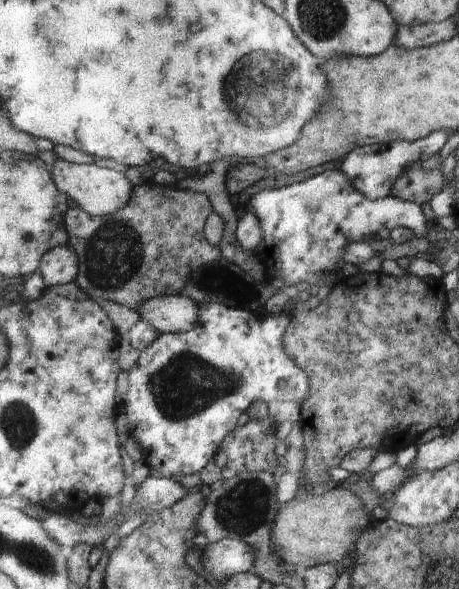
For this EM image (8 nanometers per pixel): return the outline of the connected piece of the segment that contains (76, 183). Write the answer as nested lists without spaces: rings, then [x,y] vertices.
[[[59,160],[55,164],[53,174],[55,174],[55,182],[59,182],[59,190],[73,199],[79,208],[83,208],[87,214],[95,218],[106,217],[125,208],[131,202],[133,188],[135,188],[125,172],[117,172],[101,166],[71,164],[67,160]]]

